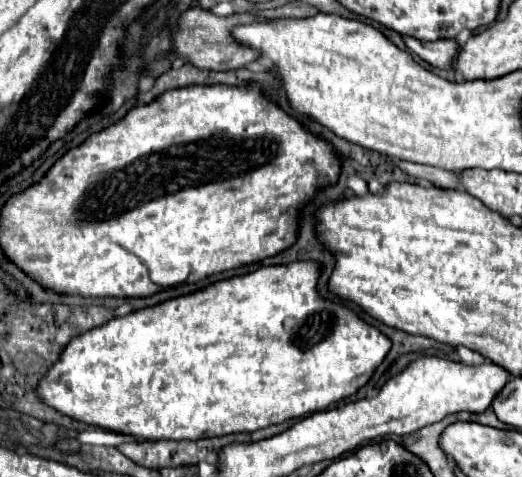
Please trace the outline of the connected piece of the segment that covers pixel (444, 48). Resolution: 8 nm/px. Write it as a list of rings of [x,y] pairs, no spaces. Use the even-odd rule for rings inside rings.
[[[402,37],[404,45],[416,53],[422,61],[430,63],[432,67],[440,67],[440,69],[450,69],[452,67],[452,59],[456,55],[456,41],[454,39],[440,39],[440,41],[420,41],[414,37]]]

